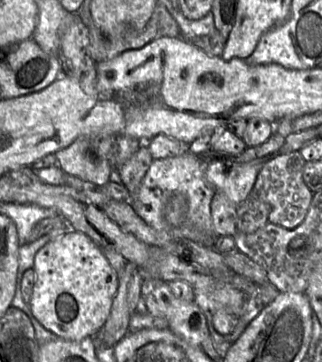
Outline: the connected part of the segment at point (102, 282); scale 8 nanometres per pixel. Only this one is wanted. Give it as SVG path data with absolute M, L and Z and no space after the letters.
M69 229L36 252L33 269L35 283L29 307L33 316L43 327L58 337L71 341L95 337L102 331L118 289L118 276L98 244L86 234Z

